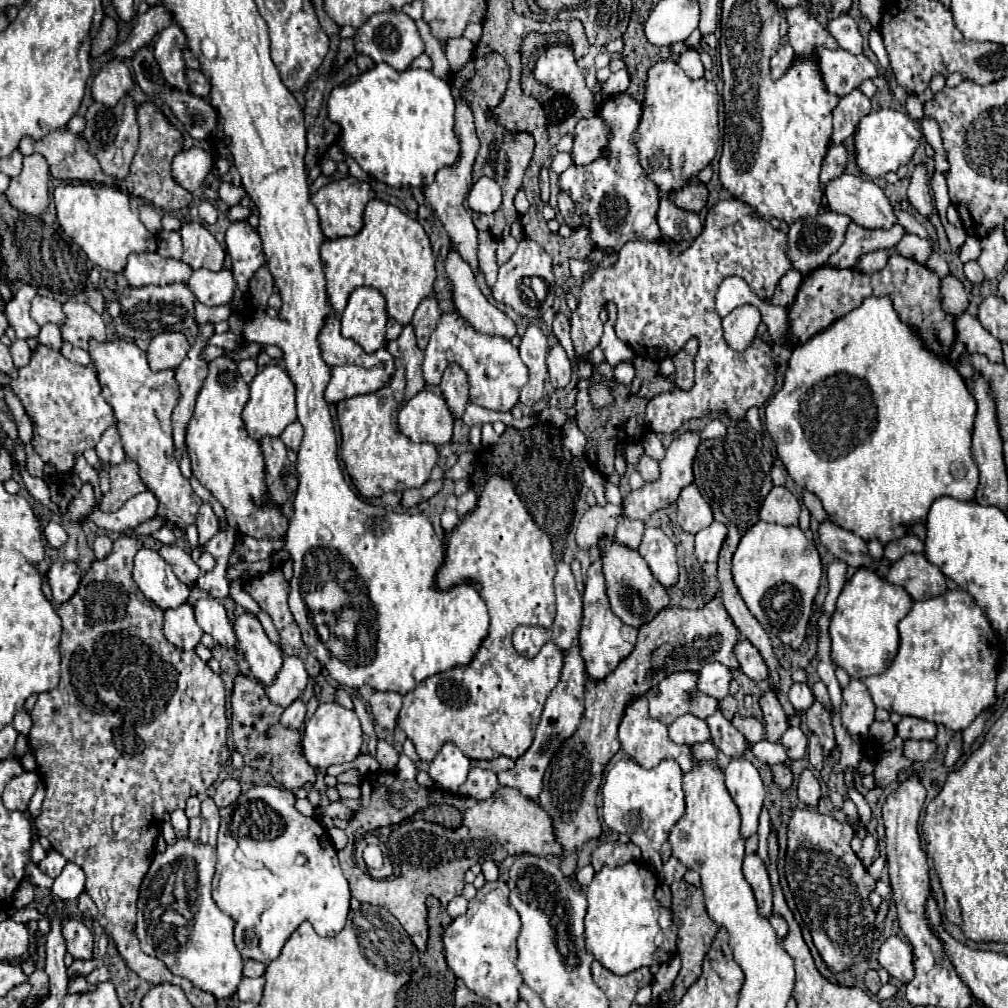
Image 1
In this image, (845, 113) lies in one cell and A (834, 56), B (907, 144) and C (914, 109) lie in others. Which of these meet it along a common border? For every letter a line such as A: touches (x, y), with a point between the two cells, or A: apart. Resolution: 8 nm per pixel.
A: touches (850, 92)
B: touches (859, 121)
C: apart

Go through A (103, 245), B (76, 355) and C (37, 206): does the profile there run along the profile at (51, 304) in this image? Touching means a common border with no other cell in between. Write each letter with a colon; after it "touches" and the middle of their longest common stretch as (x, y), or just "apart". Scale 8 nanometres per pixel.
A: apart
B: apart
C: apart

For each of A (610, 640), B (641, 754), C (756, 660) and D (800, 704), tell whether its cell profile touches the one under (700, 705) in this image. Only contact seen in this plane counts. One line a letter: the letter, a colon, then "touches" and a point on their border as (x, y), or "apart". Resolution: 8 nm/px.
A: apart
B: touches (649, 713)
C: apart
D: apart

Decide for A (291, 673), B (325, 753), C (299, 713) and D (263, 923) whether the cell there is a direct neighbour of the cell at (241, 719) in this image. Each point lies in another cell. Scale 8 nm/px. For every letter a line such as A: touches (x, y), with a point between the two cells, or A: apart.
A: touches (271, 700)
B: touches (304, 756)
C: touches (283, 725)
D: touches (285, 788)

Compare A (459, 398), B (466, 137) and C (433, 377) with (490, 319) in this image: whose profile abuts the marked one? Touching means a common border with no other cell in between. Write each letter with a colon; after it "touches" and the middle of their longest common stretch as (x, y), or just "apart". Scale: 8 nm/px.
A: apart
B: touches (465, 261)
C: touches (479, 330)

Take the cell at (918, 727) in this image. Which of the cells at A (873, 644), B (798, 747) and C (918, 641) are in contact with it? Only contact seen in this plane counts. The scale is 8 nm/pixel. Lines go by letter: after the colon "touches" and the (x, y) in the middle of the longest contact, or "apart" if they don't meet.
A: apart
B: apart
C: touches (921, 718)

